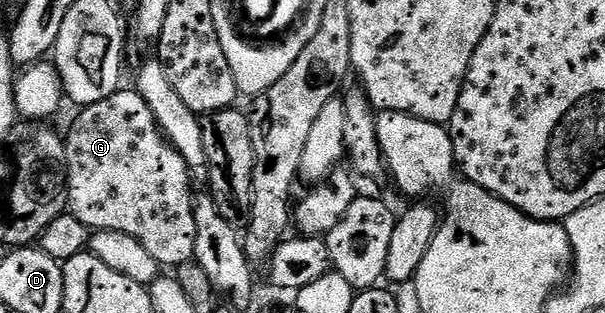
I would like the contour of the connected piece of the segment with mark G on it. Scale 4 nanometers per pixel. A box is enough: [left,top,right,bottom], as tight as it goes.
[65,87,195,267]

